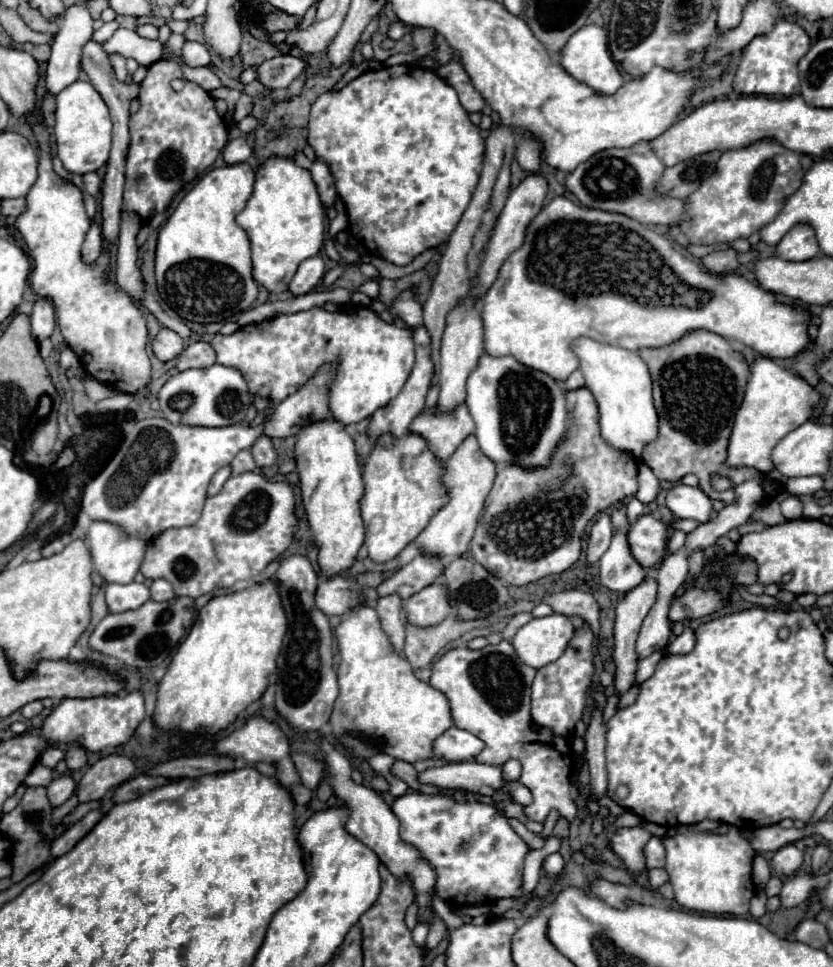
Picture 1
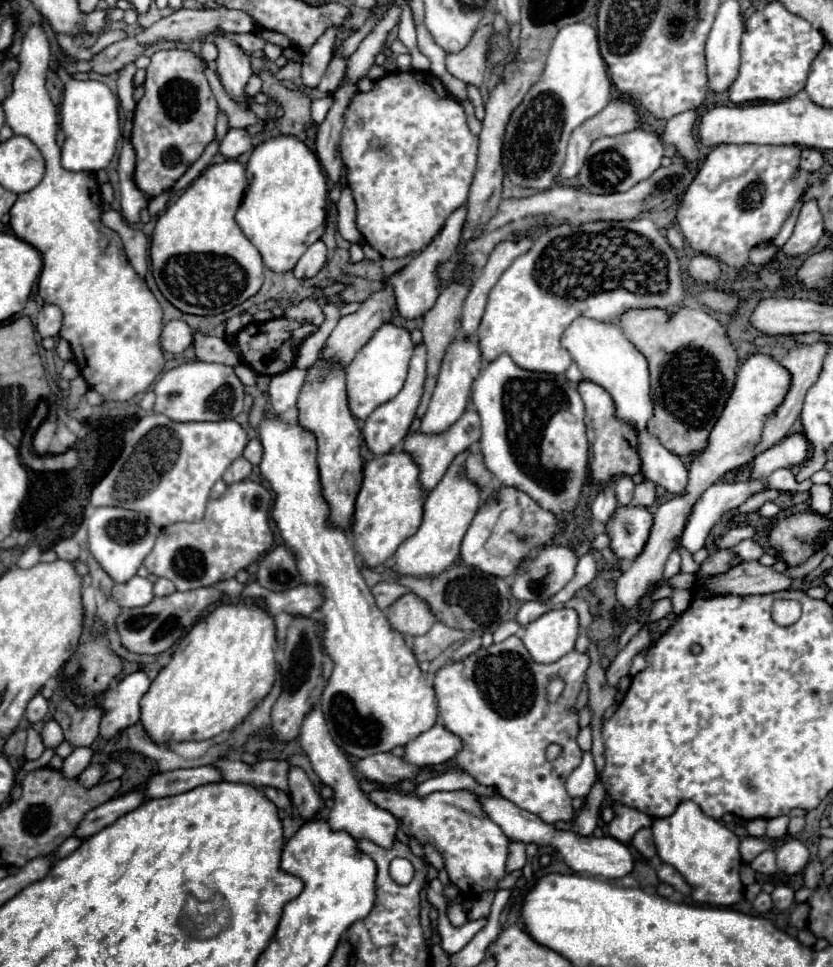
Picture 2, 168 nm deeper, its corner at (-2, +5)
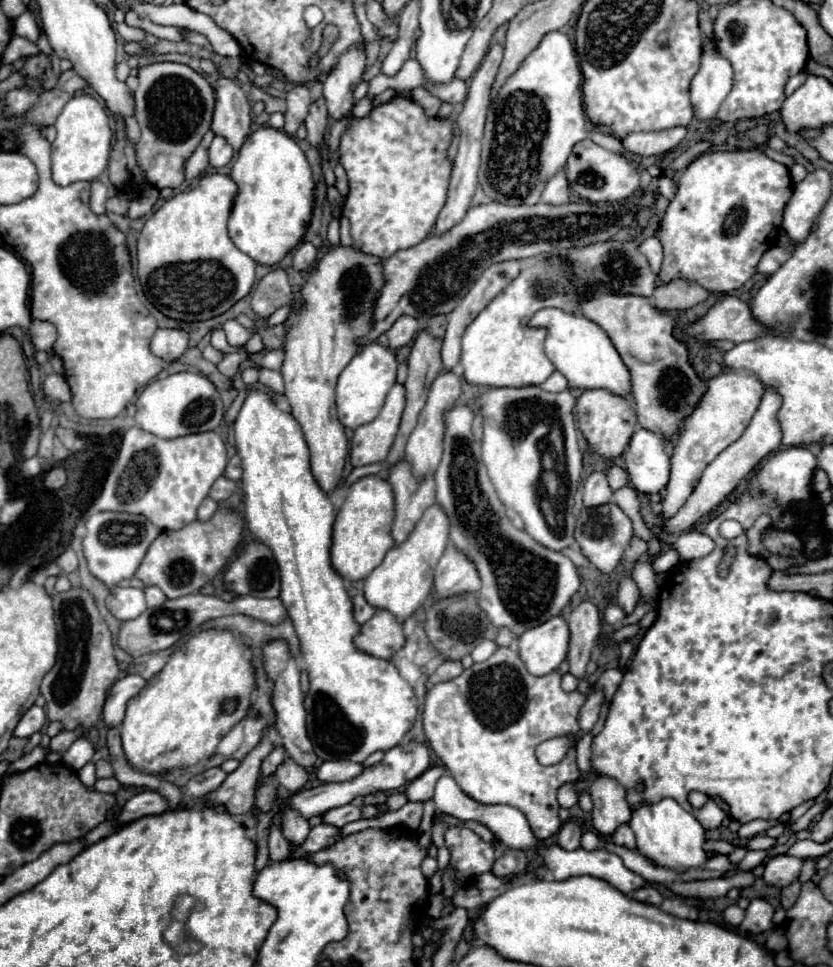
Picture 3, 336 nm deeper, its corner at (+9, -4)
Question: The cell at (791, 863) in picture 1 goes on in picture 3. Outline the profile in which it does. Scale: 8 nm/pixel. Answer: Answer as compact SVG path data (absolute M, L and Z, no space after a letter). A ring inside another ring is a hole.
M789 854L775 856L765 864L763 880L777 886L777 888L783 888L783 886L791 884L793 880L797 880L797 876L801 872L801 864L803 864L801 858L795 858Z

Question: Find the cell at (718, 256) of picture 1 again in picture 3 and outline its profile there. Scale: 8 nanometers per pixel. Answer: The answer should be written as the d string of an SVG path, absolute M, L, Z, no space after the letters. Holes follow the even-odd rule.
M675 278L667 284L655 288L651 300L659 310L687 310L699 302L703 302L709 292L699 286L695 280Z

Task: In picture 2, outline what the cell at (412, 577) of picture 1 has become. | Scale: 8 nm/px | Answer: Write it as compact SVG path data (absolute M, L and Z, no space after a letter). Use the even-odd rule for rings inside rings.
M382 581L382 583L378 583L378 585L372 587L372 595L374 595L374 599L376 599L376 605L378 605L382 611L388 609L388 607L390 607L398 597L402 597L406 591L408 591L406 587L402 587L400 583L394 583L394 581Z

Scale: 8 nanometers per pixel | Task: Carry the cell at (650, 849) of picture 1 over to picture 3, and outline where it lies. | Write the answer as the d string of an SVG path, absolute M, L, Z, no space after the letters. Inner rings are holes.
M623 824L621 828L617 828L617 832L613 834L613 838L611 838L617 846L625 846L625 848L629 848L629 850L635 850L635 836L633 836L633 832L631 832L631 828L627 826L627 824Z

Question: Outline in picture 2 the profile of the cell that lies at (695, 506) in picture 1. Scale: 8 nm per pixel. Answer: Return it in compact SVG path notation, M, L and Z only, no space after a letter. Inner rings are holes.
M648 429L638 433L638 455L642 461L642 475L662 485L672 495L680 495L688 481L688 469L680 455L668 451Z

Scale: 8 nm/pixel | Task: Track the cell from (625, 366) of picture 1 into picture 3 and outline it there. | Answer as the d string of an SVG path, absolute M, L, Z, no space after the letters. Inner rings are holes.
M545 308L537 312L529 324L545 326L549 330L545 340L545 354L555 364L555 368L567 378L571 388L601 388L609 390L615 396L629 398L631 374L609 336L589 318L581 314L569 314L559 308Z

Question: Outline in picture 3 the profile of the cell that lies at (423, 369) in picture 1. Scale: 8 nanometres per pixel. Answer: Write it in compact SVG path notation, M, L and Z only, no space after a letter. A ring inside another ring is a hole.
M395 384L389 390L385 406L381 408L379 416L373 422L363 424L355 430L355 436L351 440L353 466L365 466L387 458L387 452L395 440L401 422L403 408L405 408L405 386Z

